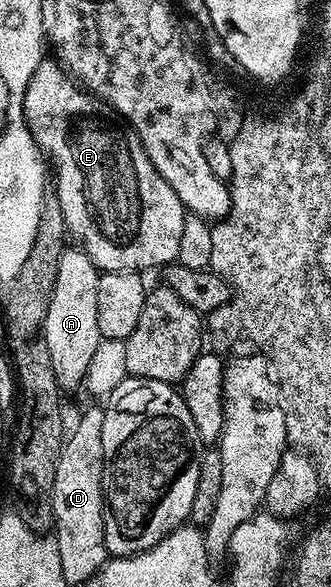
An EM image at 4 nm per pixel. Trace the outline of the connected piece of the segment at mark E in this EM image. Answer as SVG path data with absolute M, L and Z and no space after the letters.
M45 59L39 64L37 71L33 71L33 79L29 81L29 87L25 91L23 114L33 139L39 144L39 150L43 152L44 158L46 158L50 168L53 170L53 176L57 185L57 196L61 201L61 210L67 224L68 234L72 238L76 237L79 240L76 242L89 255L89 259L96 269L105 273L133 273L144 271L143 269L155 269L158 265L166 267L176 260L182 228L185 224L185 210L181 199L177 199L173 187L169 187L169 183L165 183L165 179L161 179L161 175L153 167L153 163L149 159L149 155L134 129L107 102L99 100L94 93L76 84L69 76L67 70L58 61Z

